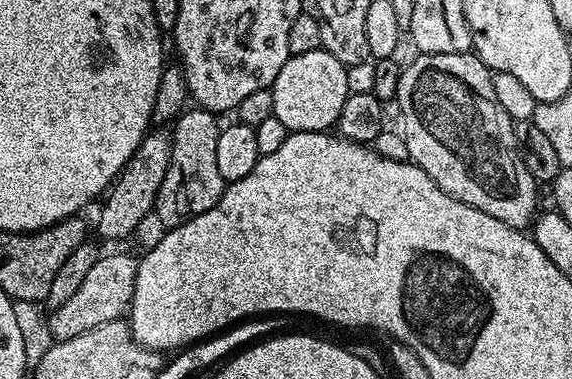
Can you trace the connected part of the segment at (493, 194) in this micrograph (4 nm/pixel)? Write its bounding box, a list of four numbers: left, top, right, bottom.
[395,53,541,228]

